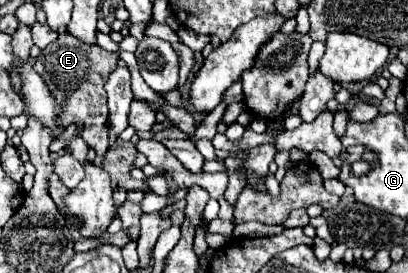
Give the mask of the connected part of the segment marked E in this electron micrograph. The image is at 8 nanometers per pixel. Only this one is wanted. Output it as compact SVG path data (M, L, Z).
M64 32L52 44L48 44L40 56L34 60L36 72L46 80L48 88L58 94L60 100L60 122L64 126L72 122L84 122L84 140L98 156L104 156L108 150L108 130L106 130L106 92L104 84L112 70L116 70L120 56L116 52L106 52L98 44L90 46L80 38Z

